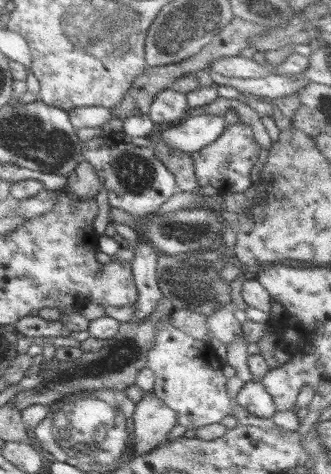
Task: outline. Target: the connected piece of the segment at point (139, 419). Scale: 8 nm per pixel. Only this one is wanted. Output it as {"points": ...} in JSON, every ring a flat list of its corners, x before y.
{"points":[[144,393,133,411,131,448,134,456,145,454,161,444,167,433,177,424,177,414,167,408,153,393]]}

